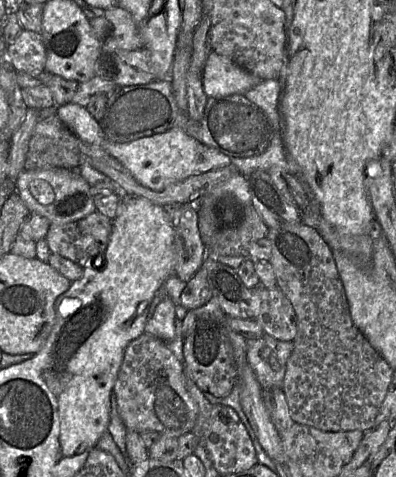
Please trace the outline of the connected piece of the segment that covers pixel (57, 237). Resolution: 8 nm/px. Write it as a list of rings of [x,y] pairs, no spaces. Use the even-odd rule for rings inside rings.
[[[96,211],[75,222],[51,224],[45,239],[51,253],[82,268],[91,261],[101,267],[111,231],[112,220]]]

